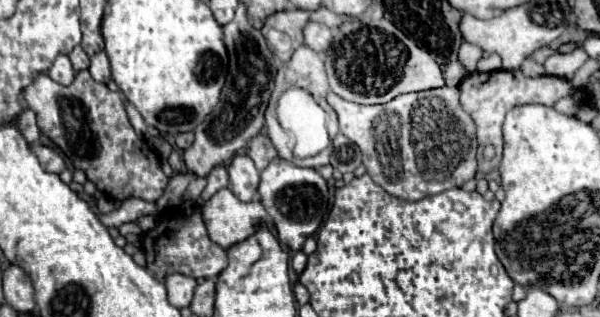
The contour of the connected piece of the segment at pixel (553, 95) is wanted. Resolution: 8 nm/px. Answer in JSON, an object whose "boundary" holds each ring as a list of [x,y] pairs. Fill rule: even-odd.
{"boundary":[[[491,71],[487,73],[487,79],[479,79],[477,75],[471,75],[461,81],[461,105],[469,115],[473,117],[477,125],[477,141],[479,141],[479,171],[489,173],[495,167],[499,167],[501,161],[501,149],[503,149],[503,117],[507,111],[511,111],[517,105],[527,105],[527,103],[541,103],[541,105],[555,105],[561,97],[571,95],[573,87],[569,85],[567,79],[553,77],[553,75],[543,75],[543,77],[525,77],[521,71]],[[485,145],[493,145],[497,151],[497,161],[483,161],[483,149]]]}

